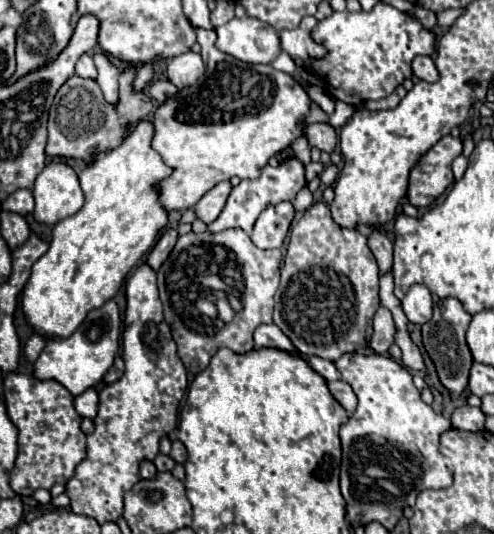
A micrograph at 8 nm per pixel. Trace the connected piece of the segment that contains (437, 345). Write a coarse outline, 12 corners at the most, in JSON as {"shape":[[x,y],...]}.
{"shape":[[456,298],[434,306],[422,342],[452,400],[468,390],[472,316]]}

